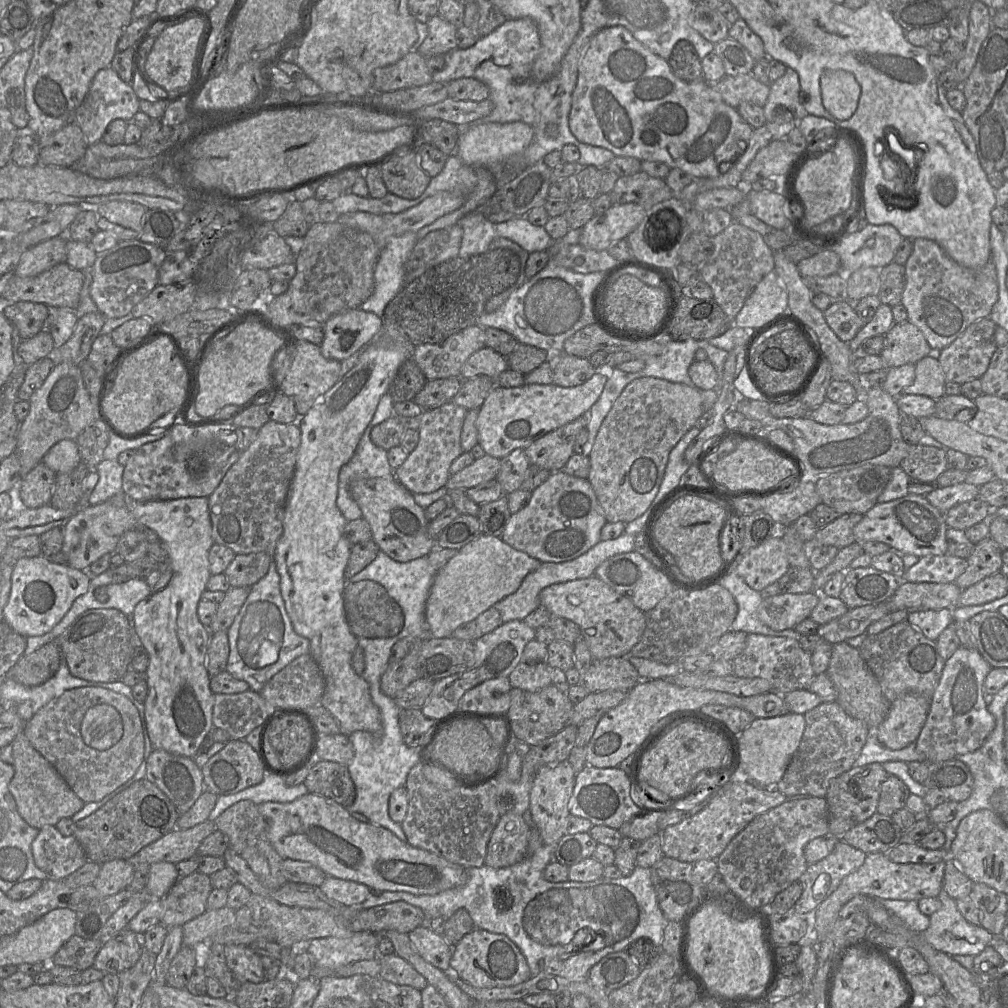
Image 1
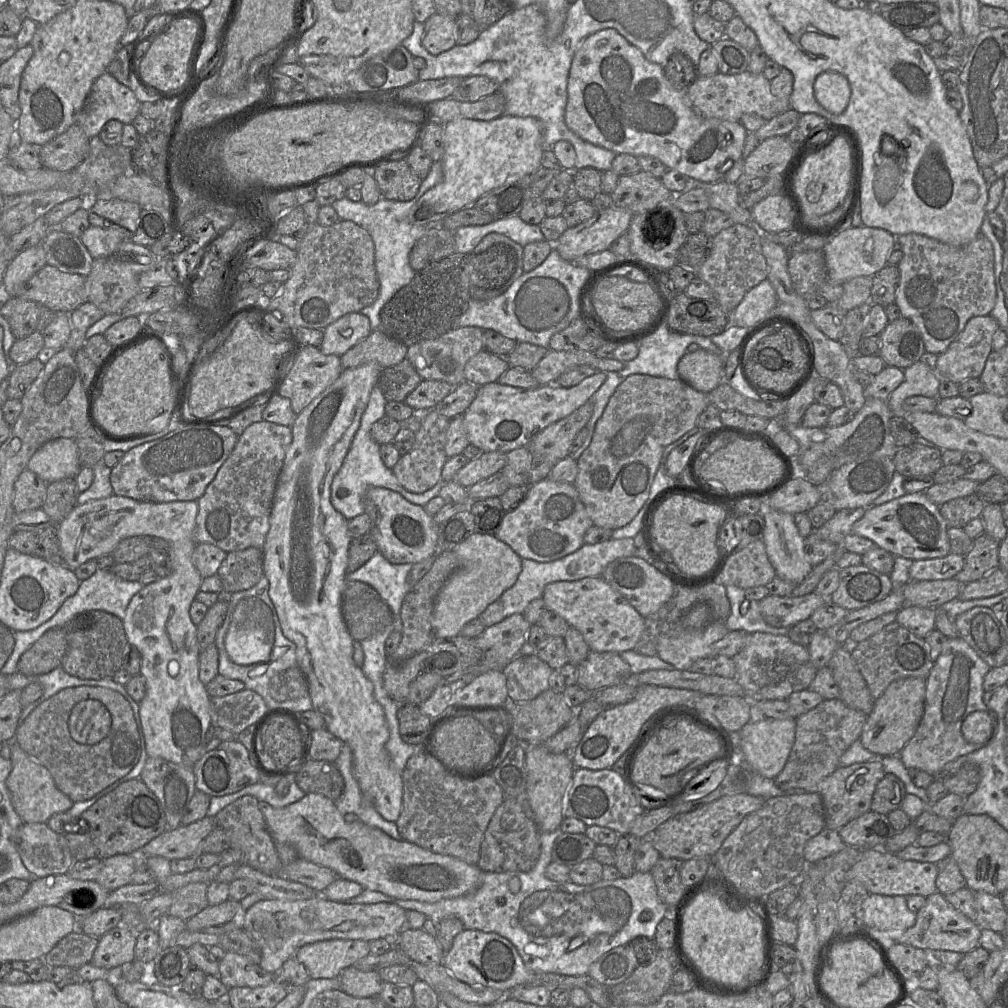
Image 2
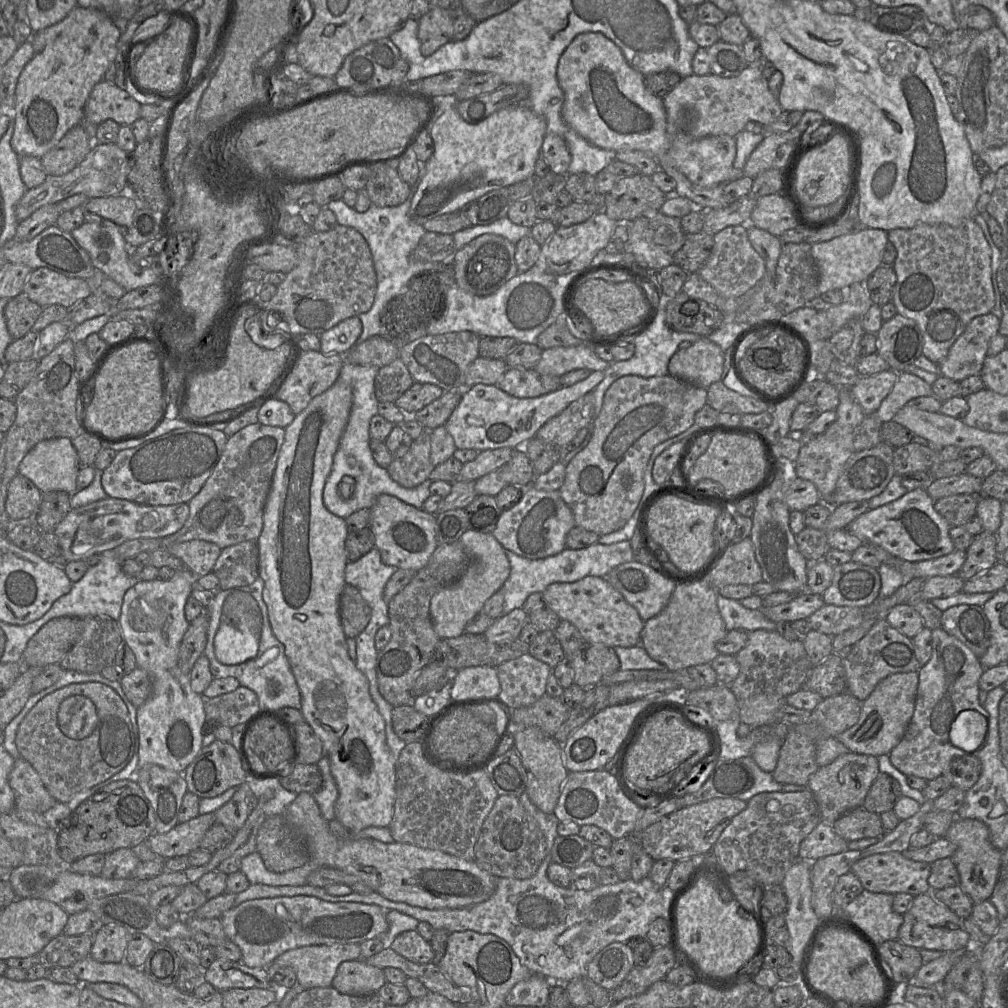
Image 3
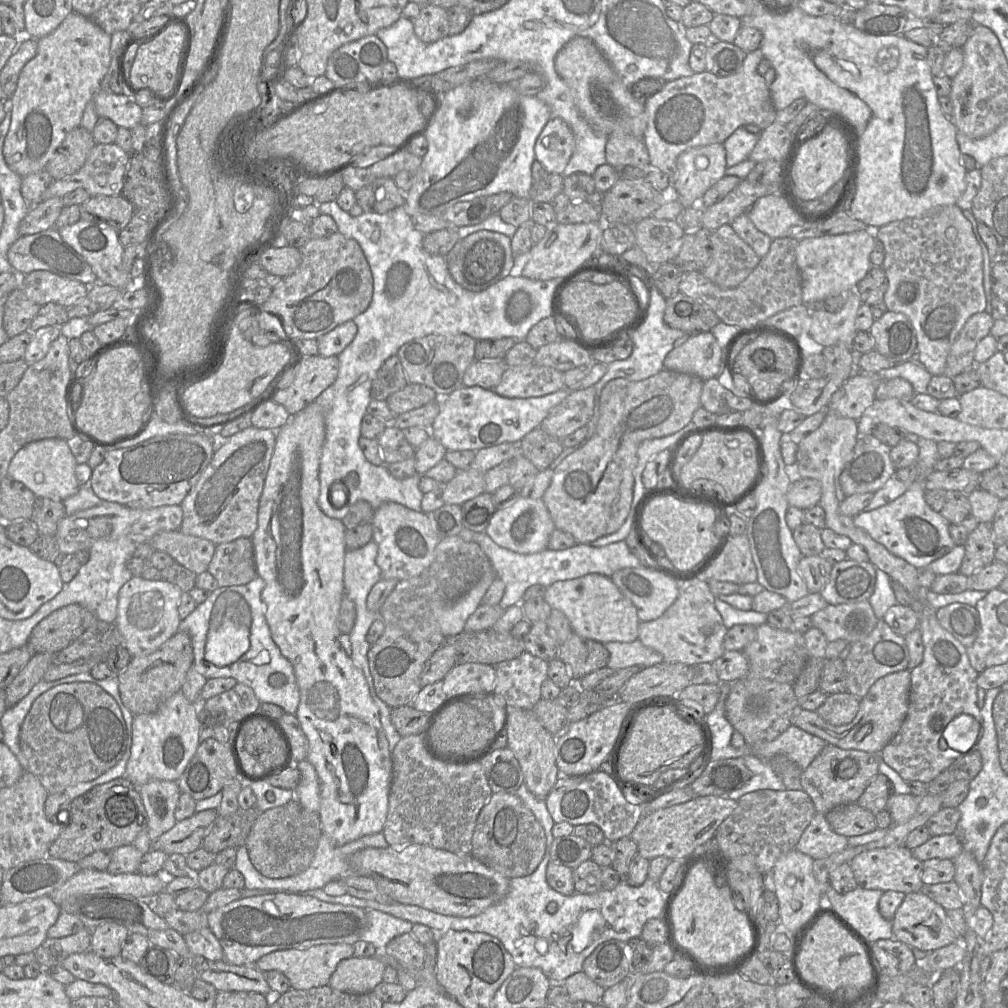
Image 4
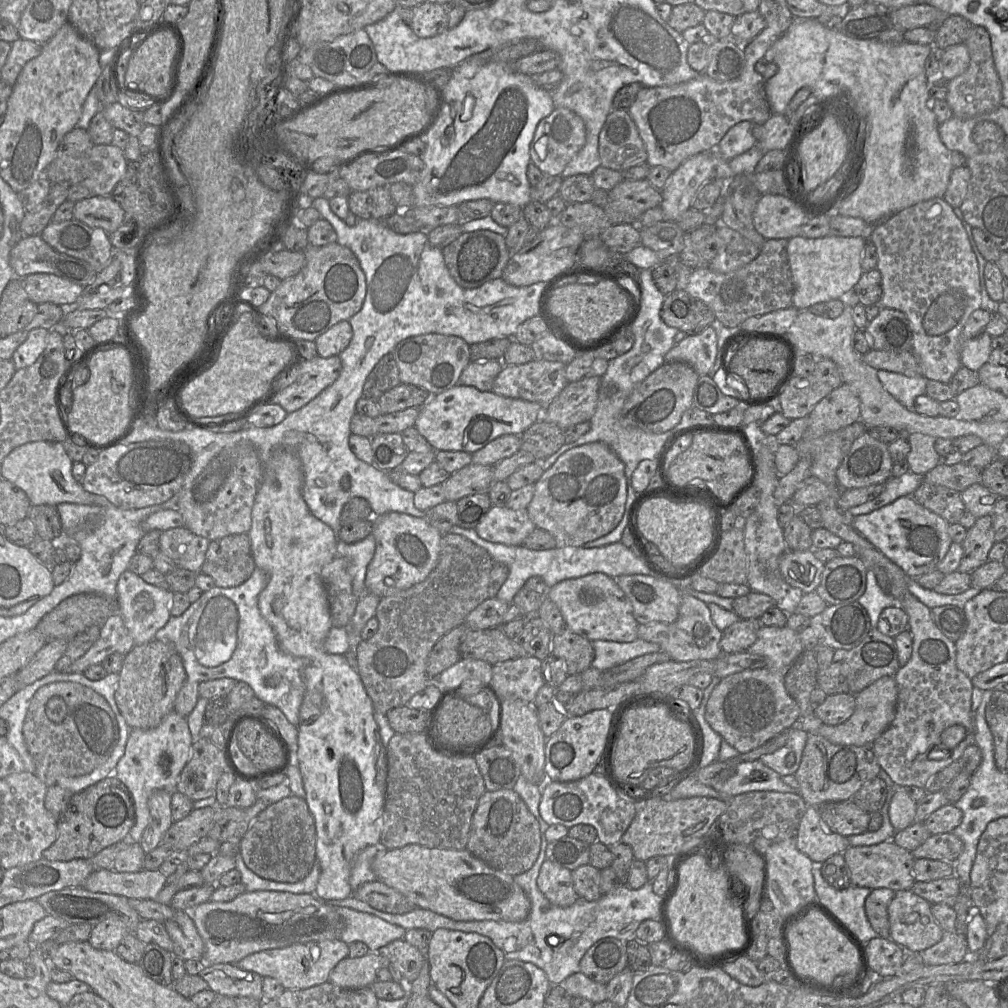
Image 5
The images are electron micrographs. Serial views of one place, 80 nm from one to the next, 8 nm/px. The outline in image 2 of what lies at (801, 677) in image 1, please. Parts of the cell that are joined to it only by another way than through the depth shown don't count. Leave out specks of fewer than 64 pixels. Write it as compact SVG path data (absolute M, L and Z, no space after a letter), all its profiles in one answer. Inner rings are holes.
M755 632L734 657L735 679L750 700L786 700L792 693L808 689L817 668L808 648L794 643L787 635Z

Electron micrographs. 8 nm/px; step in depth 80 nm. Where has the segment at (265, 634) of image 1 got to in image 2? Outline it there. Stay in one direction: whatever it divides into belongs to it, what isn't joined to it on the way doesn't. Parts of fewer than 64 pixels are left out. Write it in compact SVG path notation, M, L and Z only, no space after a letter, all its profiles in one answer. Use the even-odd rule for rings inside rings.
M263 575L259 582L250 589L227 594L228 610L214 641L219 652L218 674L242 681L245 688L256 692L263 698L268 708L284 707L297 713L313 710L309 695L282 702L270 696L271 679L276 674L297 666L297 660L296 646L283 635L268 590L269 581Z

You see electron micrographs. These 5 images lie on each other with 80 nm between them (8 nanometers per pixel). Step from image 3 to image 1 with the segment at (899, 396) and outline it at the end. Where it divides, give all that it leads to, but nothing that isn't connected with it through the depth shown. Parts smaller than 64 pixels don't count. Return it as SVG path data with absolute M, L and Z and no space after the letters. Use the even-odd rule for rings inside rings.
M926 356L915 364L915 379L902 394L925 395L938 400L946 395L943 368L934 356Z

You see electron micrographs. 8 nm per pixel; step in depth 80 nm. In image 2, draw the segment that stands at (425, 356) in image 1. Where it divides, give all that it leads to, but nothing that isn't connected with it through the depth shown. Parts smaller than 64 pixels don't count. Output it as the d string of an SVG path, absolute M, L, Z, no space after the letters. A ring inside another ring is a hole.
M473 326L454 329L437 339L414 344L407 349L406 359L422 380L437 380L457 386L464 381L464 368L470 358L483 350L483 329Z

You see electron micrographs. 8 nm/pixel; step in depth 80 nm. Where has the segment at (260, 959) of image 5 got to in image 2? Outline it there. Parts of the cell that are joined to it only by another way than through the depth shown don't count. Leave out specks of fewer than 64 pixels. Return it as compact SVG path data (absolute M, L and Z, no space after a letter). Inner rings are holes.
M331 939L306 944L294 957L307 969L310 978L335 978L343 969L370 954L369 942L361 939Z

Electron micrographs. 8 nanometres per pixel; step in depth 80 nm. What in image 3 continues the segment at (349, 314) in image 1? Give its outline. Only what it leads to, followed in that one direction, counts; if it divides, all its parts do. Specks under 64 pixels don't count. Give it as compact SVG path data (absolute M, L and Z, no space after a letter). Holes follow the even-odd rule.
M358 316L347 318L319 335L320 352L344 355L355 344L362 332L362 322Z

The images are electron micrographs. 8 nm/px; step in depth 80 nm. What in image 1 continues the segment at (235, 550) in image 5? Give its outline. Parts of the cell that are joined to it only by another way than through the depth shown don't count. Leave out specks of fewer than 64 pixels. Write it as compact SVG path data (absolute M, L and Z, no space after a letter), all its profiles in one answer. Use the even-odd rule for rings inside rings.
M264 552L236 554L223 574L232 588L250 588L266 575L271 563L272 556Z

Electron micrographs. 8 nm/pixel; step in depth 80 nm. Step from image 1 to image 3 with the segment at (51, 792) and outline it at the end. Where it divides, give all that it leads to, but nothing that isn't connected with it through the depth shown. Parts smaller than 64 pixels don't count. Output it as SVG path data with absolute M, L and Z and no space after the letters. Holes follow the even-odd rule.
M22 757L15 759L8 782L15 795L15 807L44 814L57 802L45 788L37 771Z

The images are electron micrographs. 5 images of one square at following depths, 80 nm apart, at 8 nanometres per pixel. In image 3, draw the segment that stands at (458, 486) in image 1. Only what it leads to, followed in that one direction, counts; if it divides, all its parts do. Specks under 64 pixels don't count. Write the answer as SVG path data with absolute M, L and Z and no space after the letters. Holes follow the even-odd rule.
M512 448L479 451L477 457L463 464L457 480L476 481L484 475L507 464L512 458Z

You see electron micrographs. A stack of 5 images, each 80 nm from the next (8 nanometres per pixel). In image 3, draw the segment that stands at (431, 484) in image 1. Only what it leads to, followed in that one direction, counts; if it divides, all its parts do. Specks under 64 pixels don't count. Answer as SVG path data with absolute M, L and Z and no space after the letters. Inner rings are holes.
M425 430L415 439L408 452L393 459L387 467L391 478L405 488L414 488L429 479L435 466L430 461L432 430Z

